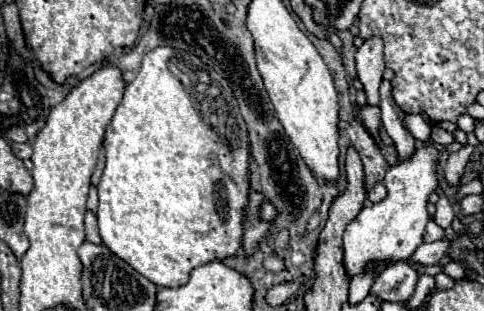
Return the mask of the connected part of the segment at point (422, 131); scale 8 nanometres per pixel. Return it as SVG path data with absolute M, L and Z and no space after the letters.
M412 114L412 116L406 116L406 118L404 118L404 122L406 122L408 132L410 132L416 140L420 140L420 142L430 140L430 130L432 130L432 126L430 126L422 116Z

